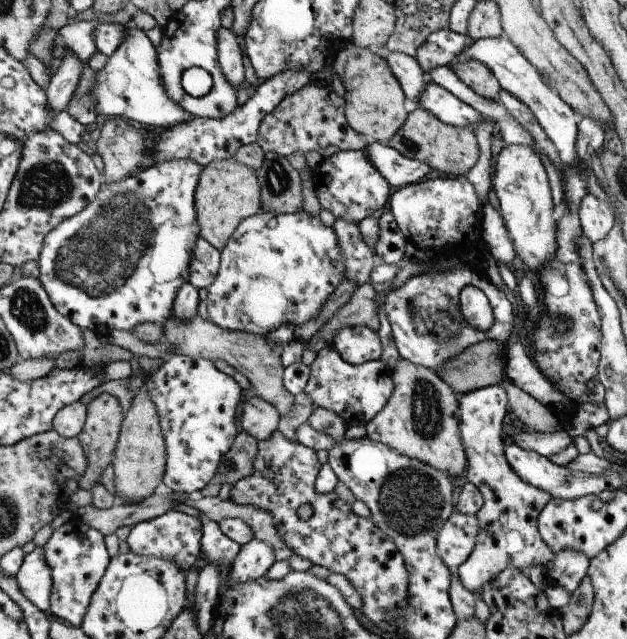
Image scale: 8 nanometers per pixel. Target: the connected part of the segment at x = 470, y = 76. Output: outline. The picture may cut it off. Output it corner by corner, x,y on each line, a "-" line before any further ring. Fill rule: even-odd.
457,60
453,62
454,73
479,96
499,102
498,94
502,86
498,78
485,66
476,60

